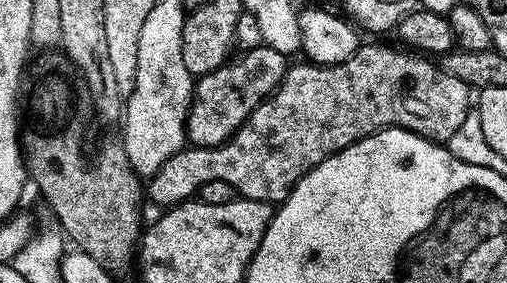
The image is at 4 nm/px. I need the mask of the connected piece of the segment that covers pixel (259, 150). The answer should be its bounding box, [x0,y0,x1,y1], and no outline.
[150,43,472,207]

